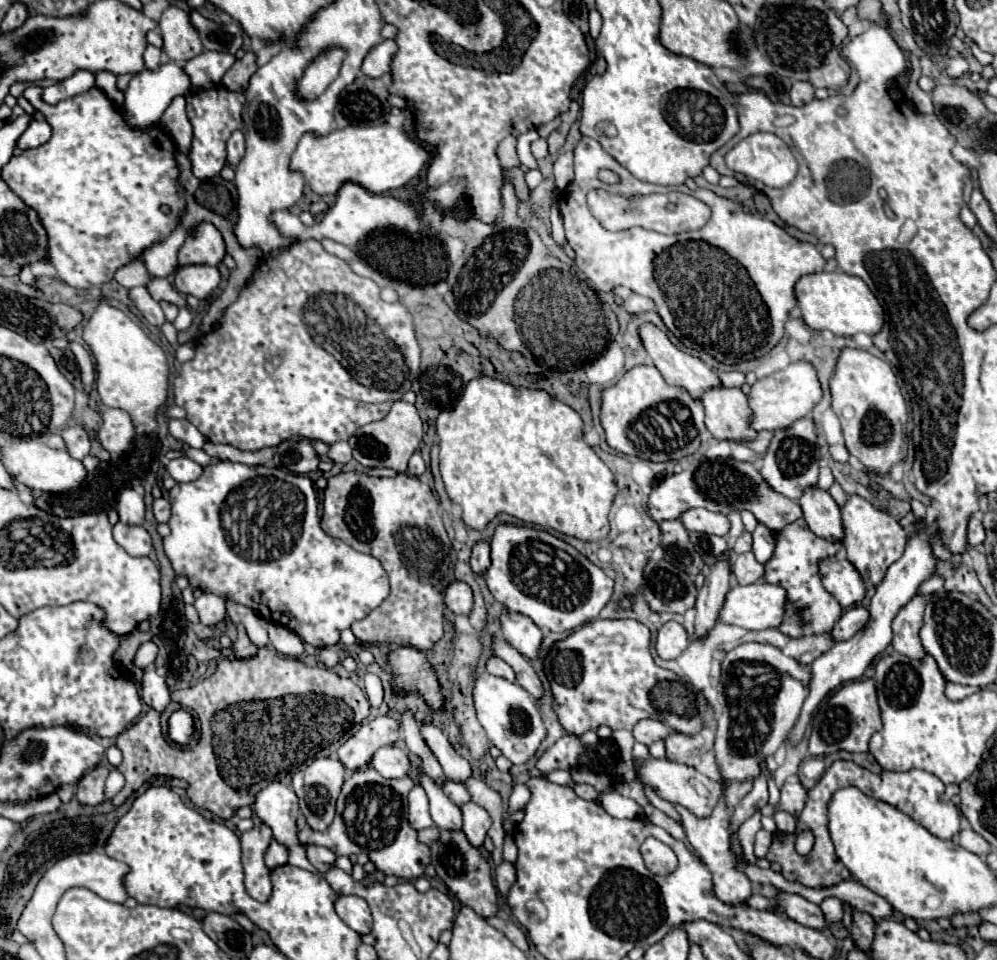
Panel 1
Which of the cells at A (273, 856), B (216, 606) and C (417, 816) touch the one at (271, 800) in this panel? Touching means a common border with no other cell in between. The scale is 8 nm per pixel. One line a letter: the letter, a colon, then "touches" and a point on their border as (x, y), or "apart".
A: touches (285, 847)
B: apart
C: apart

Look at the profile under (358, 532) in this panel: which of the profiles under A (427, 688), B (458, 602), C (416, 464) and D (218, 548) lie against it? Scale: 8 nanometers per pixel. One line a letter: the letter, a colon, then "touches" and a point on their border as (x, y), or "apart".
A: touches (412, 647)
B: touches (443, 592)
C: touches (414, 475)
D: touches (357, 551)

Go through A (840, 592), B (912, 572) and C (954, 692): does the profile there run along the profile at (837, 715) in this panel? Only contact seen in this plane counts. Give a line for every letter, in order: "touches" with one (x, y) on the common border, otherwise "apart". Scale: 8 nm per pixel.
A: apart
B: touches (834, 690)
C: apart

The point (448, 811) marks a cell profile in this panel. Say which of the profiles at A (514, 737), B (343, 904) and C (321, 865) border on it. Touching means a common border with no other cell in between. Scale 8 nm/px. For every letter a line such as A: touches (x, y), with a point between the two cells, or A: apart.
A: apart
B: apart
C: apart

